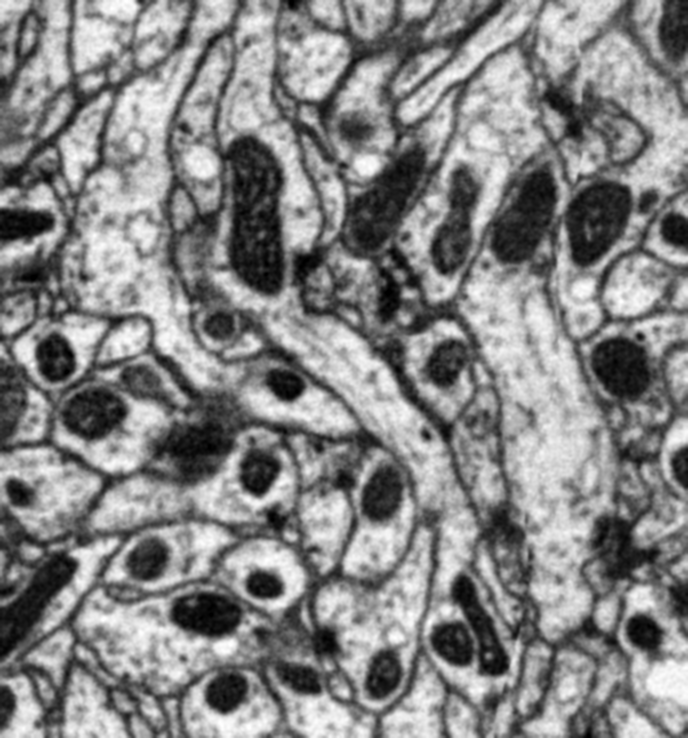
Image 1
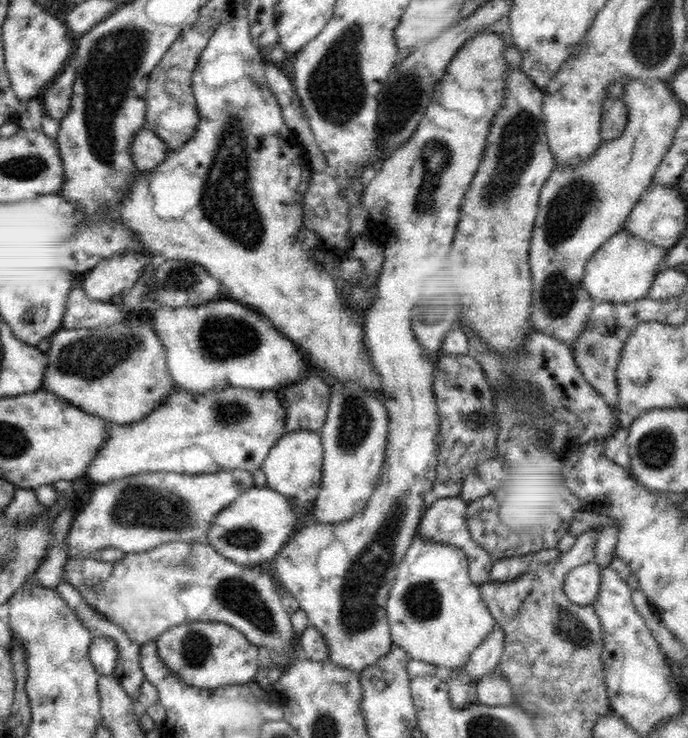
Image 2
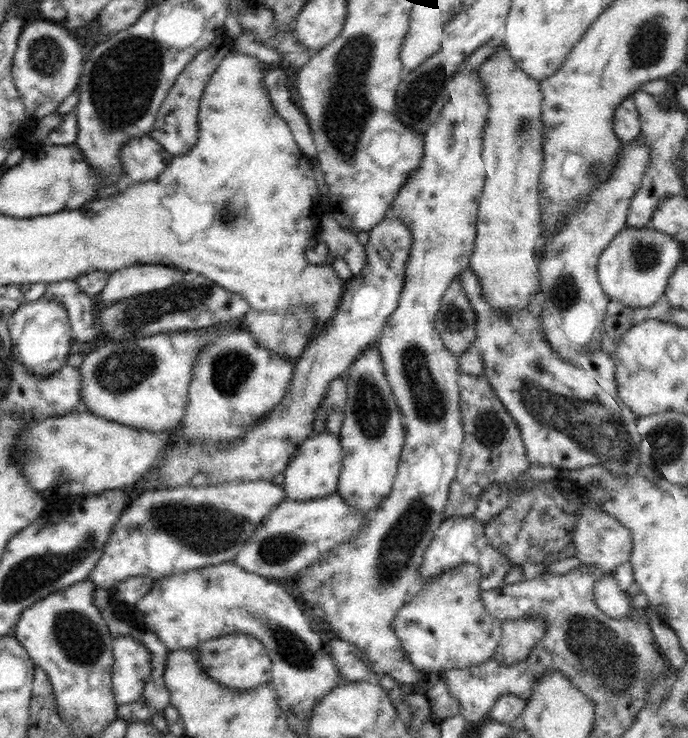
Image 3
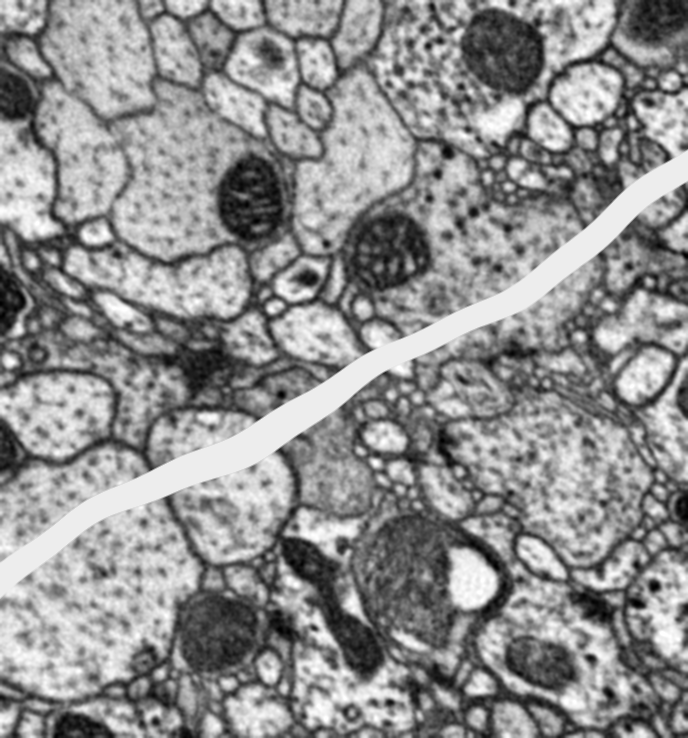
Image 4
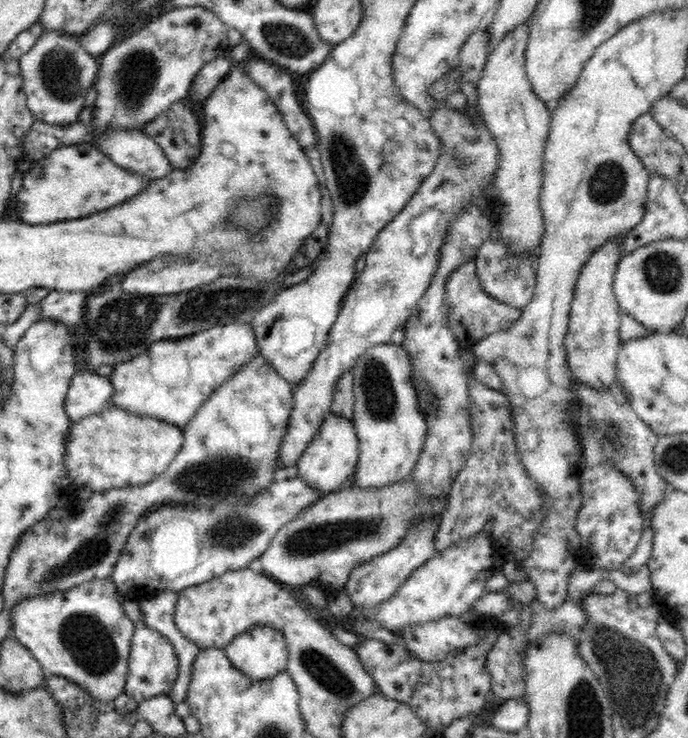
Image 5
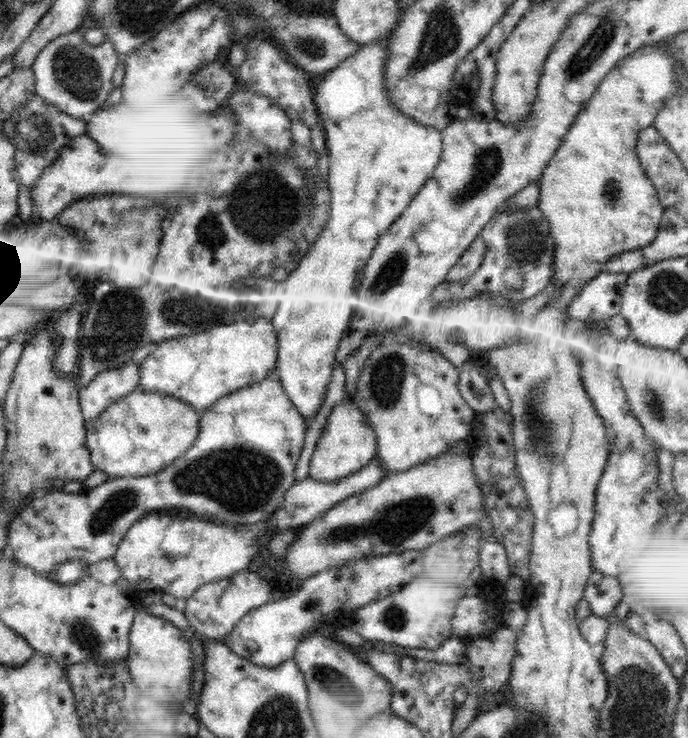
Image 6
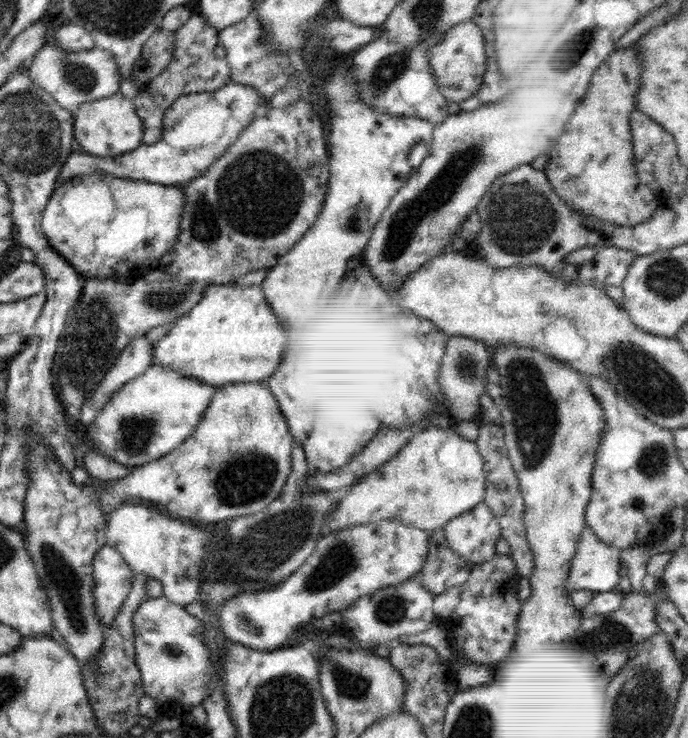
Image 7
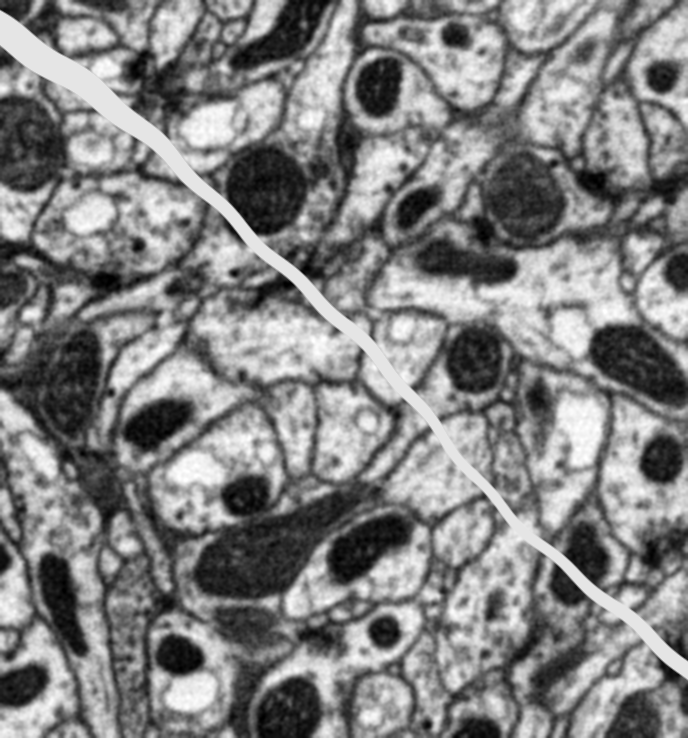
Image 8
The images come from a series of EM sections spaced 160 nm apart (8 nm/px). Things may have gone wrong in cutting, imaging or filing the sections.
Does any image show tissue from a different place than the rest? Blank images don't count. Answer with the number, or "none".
4

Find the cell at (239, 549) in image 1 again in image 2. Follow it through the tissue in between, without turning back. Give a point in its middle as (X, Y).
(254, 528)

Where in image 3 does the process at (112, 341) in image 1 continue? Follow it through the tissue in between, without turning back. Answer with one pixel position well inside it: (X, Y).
(134, 281)

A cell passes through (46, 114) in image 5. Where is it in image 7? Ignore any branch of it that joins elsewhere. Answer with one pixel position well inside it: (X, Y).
(71, 79)

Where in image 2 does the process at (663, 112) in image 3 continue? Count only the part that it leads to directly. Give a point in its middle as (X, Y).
(682, 151)

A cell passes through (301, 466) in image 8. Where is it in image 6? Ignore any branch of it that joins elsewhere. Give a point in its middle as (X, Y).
(379, 160)

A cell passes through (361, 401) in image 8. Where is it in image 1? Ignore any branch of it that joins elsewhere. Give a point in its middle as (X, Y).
(327, 516)

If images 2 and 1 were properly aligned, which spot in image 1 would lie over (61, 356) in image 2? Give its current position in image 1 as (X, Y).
(92, 407)

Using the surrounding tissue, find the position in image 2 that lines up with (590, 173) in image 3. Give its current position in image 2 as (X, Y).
(590, 177)

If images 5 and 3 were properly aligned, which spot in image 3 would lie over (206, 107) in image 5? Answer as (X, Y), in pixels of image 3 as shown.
(203, 103)

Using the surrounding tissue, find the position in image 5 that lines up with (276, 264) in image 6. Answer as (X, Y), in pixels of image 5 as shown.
(277, 266)

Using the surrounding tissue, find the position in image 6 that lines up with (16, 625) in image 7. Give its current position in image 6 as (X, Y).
(24, 629)

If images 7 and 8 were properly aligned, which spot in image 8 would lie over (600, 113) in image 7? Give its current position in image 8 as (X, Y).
(609, 103)

